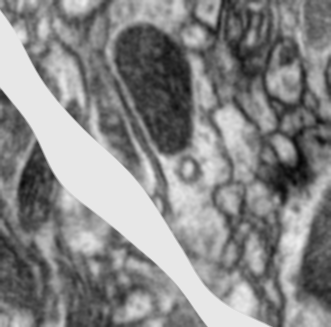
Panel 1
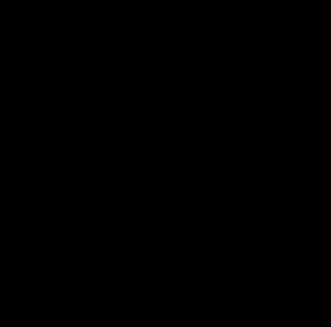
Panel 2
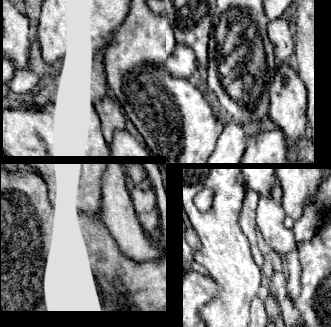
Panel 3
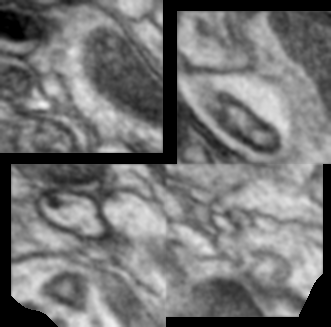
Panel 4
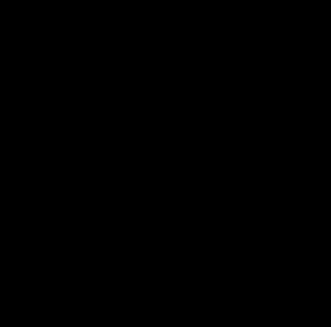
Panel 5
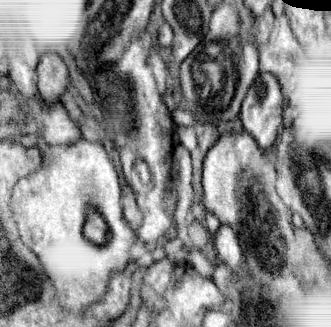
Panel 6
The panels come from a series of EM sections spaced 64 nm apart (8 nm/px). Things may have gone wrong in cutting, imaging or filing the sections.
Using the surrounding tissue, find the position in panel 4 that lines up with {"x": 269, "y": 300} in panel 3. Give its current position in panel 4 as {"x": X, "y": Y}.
{"x": 251, "y": 235}

